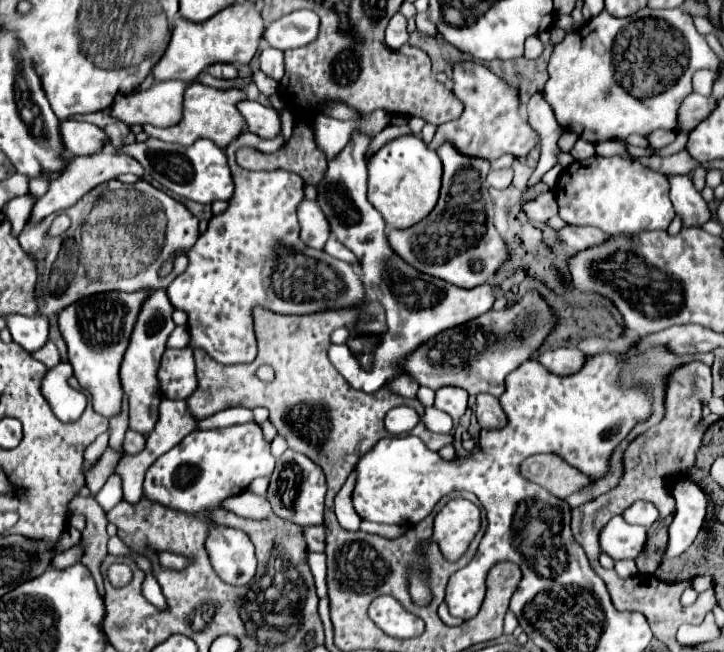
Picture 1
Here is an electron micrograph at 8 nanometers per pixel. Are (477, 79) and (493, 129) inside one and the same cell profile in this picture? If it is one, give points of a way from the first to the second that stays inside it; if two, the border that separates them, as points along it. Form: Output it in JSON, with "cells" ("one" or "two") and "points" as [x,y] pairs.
{"cells":"one","points":[[482,106]]}

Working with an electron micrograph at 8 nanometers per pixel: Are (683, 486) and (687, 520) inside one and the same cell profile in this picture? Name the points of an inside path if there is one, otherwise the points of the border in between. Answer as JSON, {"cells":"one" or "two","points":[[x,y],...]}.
{"cells":"one","points":[[683,504]]}

